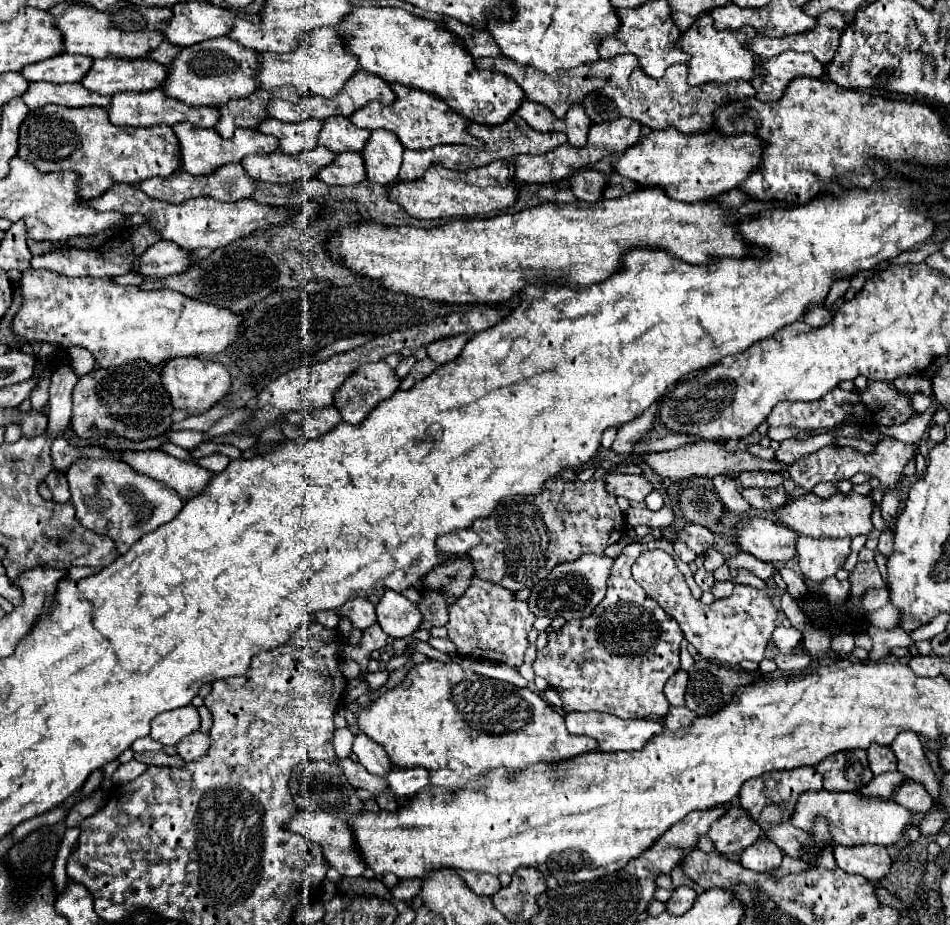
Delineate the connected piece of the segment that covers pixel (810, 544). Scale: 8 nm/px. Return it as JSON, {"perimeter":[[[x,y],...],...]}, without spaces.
{"perimeter":[[[799,536],[797,540],[799,568],[813,582],[821,582],[829,576],[835,576],[835,572],[843,568],[845,558],[851,552],[849,546],[851,546],[849,538]]]}

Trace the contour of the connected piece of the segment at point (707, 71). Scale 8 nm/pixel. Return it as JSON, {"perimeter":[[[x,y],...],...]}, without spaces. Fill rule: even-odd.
{"perimeter":[[[701,14],[695,24],[683,32],[679,40],[679,48],[687,54],[691,54],[689,62],[689,84],[691,86],[701,86],[707,82],[731,82],[731,80],[745,80],[749,82],[753,78],[755,64],[761,60],[747,50],[747,42],[753,38],[753,28],[751,34],[745,30],[715,30],[713,28],[713,18],[709,14]]]}

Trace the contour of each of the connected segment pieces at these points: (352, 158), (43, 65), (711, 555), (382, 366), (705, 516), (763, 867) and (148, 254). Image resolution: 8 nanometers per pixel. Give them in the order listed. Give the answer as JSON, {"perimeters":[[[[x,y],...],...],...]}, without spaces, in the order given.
{"perimeters":[[[[355,152],[339,154],[333,164],[329,164],[325,170],[319,172],[319,180],[323,180],[325,184],[337,184],[337,186],[363,182],[365,180],[363,156]]],[[[59,54],[45,62],[29,64],[21,74],[29,82],[51,82],[51,84],[65,84],[65,82],[81,82],[89,72],[93,60],[89,56],[77,54]]],[[[709,548],[707,552],[705,552],[705,568],[709,570],[709,572],[715,572],[717,570],[717,566],[721,566],[725,562],[725,558],[717,552],[717,550],[713,550],[713,548]]],[[[373,362],[373,364],[365,364],[359,366],[347,380],[345,384],[339,388],[339,392],[335,394],[335,402],[333,406],[341,412],[343,420],[349,420],[350,424],[359,424],[361,420],[367,418],[367,414],[385,398],[389,398],[397,388],[399,388],[399,378],[395,374],[395,370],[385,362]]],[[[689,486],[687,490],[683,490],[679,508],[683,510],[689,522],[701,524],[705,528],[711,528],[713,524],[717,524],[723,514],[723,504],[719,496],[713,490],[701,488],[701,486],[699,488]]],[[[761,836],[753,846],[743,850],[739,862],[753,872],[767,872],[767,870],[777,868],[781,860],[783,860],[781,848],[777,848],[771,840]]],[[[159,240],[145,250],[145,254],[135,262],[133,272],[145,278],[165,278],[171,274],[185,272],[191,266],[191,252],[181,250],[175,242]]]]}

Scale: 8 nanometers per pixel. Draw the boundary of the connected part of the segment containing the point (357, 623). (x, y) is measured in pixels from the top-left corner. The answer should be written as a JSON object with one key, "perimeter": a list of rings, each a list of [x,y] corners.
{"perimeter":[[[353,598],[353,600],[345,602],[345,606],[341,606],[341,614],[347,616],[353,622],[353,626],[361,628],[361,630],[375,624],[375,620],[377,620],[375,606],[367,598]]]}

